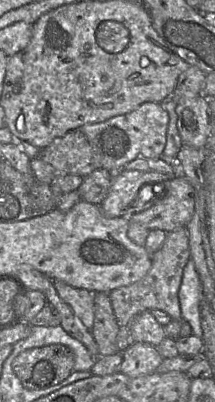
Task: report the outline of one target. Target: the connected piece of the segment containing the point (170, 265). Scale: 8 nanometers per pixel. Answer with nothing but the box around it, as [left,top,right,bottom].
[108,226,191,352]

